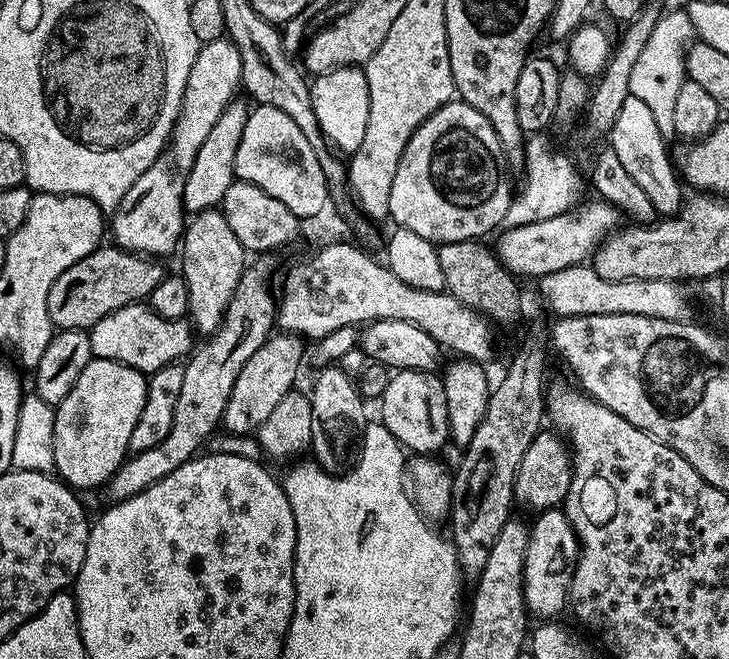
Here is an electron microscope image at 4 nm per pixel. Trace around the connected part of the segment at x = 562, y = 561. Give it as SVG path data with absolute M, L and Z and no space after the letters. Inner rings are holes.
M559 507L546 508L543 512L539 513L535 517L536 521L531 521L528 530L528 545L526 546L526 562L524 563L524 601L528 607L529 613L536 618L556 618L560 611L567 609L569 607L568 602L568 591L570 590L570 582L572 581L572 575L576 569L576 560L580 557L580 541L576 538L576 531L570 526L568 521L568 515L565 514Z

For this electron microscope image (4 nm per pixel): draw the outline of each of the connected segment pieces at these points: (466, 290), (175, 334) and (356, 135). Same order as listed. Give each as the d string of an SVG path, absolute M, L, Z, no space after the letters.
M463 240L441 244L438 248L438 262L442 262L444 288L452 293L458 302L481 312L489 321L501 320L512 324L520 316L520 288L517 277L513 276L500 262L491 247L480 240Z
M147 303L127 304L102 318L87 329L92 355L97 360L122 362L134 370L151 374L162 366L183 361L193 351L194 329L187 319L162 318Z
M363 67L332 68L328 72L319 73L310 85L313 110L317 114L322 134L333 149L341 153L345 152L344 154L356 152L358 146L362 146L362 138L366 135L366 122L370 114L370 94Z

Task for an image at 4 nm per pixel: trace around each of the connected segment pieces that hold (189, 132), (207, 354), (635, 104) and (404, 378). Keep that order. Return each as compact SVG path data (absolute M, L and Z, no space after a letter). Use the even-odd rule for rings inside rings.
M221 38L210 42L209 44L200 45L200 53L194 58L194 66L190 66L190 78L186 78L186 90L184 97L180 103L180 117L176 119L176 127L172 133L172 139L168 141L165 149L160 156L150 166L150 170L146 170L134 182L134 186L130 186L130 190L126 190L126 194L122 198L122 202L111 213L110 216L110 236L113 236L115 243L119 247L125 248L128 252L139 252L149 258L165 258L172 251L177 251L178 245L181 243L184 230L186 227L186 213L184 211L184 187L186 186L186 178L190 174L190 166L194 166L194 158L198 158L198 148L202 146L202 142L206 142L206 134L210 134L214 122L218 122L218 118L222 118L222 110L226 110L226 106L237 95L237 90L241 87L241 76L243 74L242 58L239 57L239 50L232 44L228 38Z
M262 254L255 257L240 275L234 294L224 311L222 322L211 333L210 340L191 353L185 363L185 380L174 406L173 425L166 438L151 450L137 452L125 459L108 483L111 499L124 500L142 491L146 486L173 473L180 465L193 459L200 444L222 421L225 406L234 382L250 356L262 347L273 333L278 307L274 292L268 286L268 278L274 270L274 256Z
M630 95L624 100L618 118L613 128L608 133L608 146L614 150L614 154L621 160L625 171L629 172L630 178L641 186L642 190L649 195L659 215L672 216L680 209L684 201L684 193L680 186L681 181L676 169L672 166L670 156L666 150L666 136L654 119L650 106L637 96Z
M410 368L393 371L388 377L385 392L378 399L379 419L387 424L390 434L394 434L400 445L408 450L413 448L411 451L416 454L439 453L439 448L450 440L446 431L444 386L437 378L436 372L425 373Z

